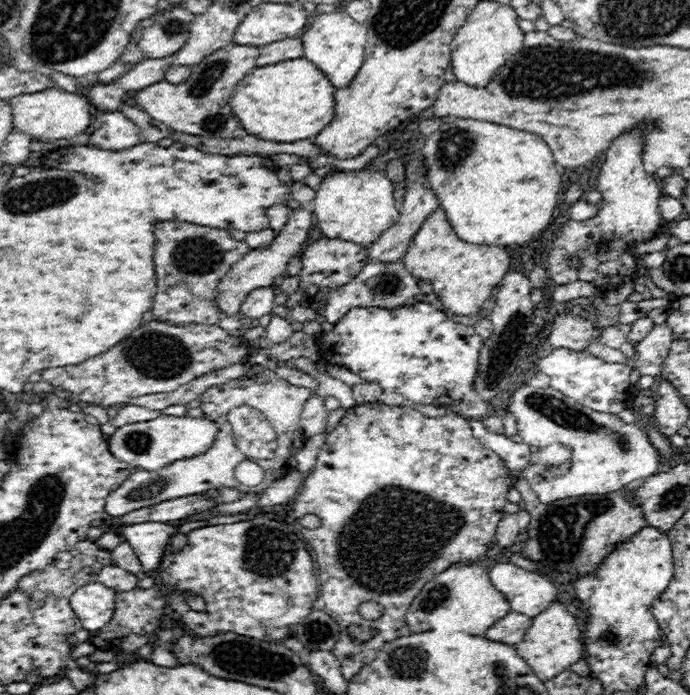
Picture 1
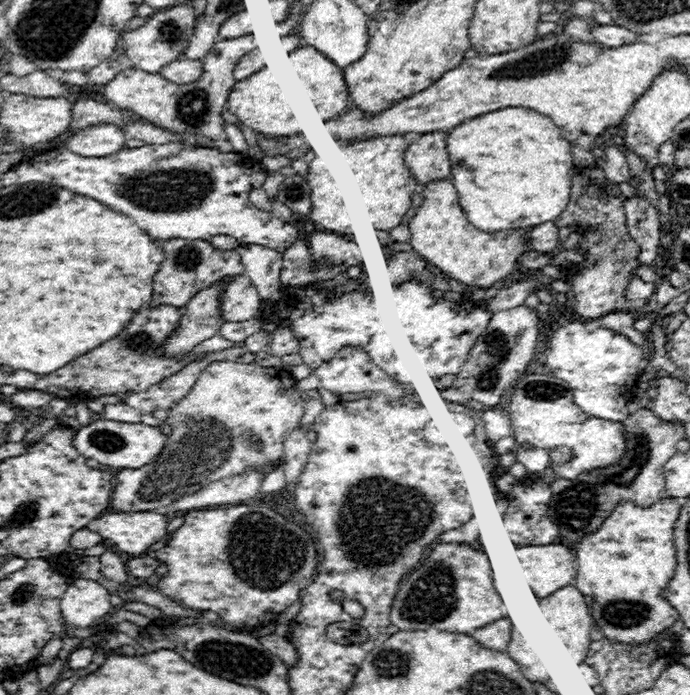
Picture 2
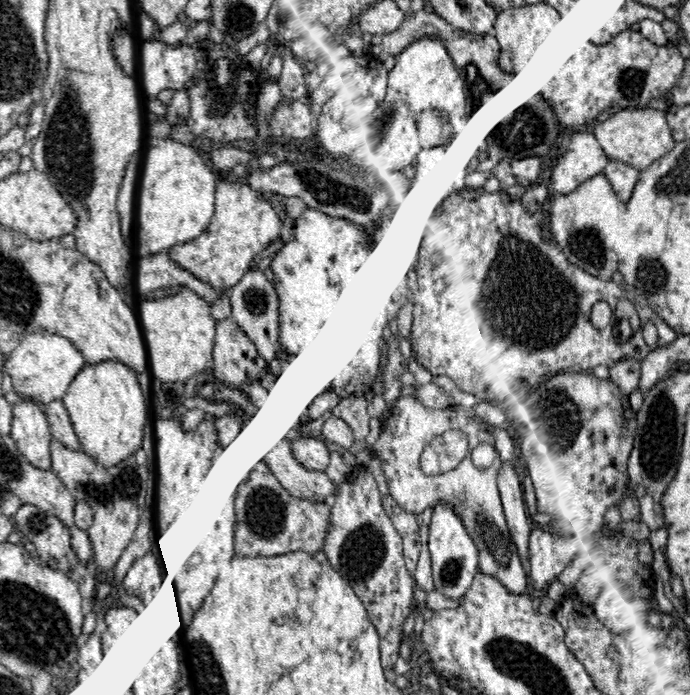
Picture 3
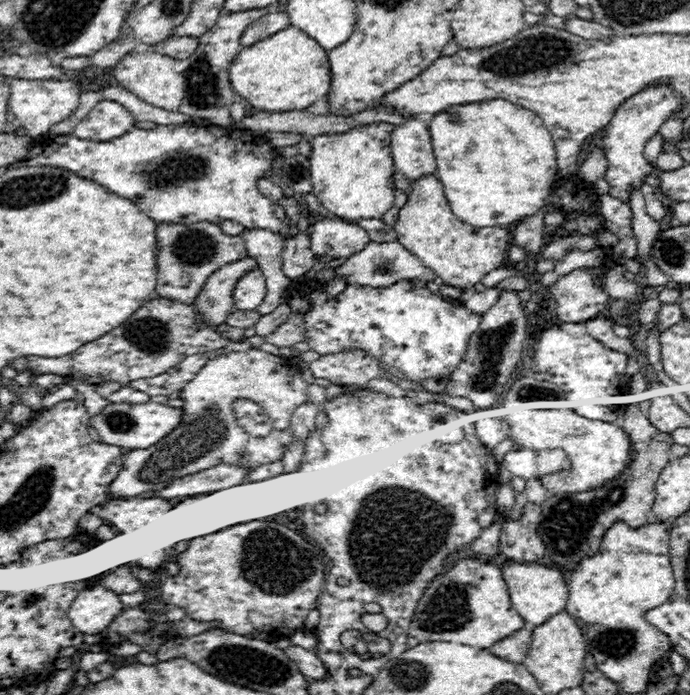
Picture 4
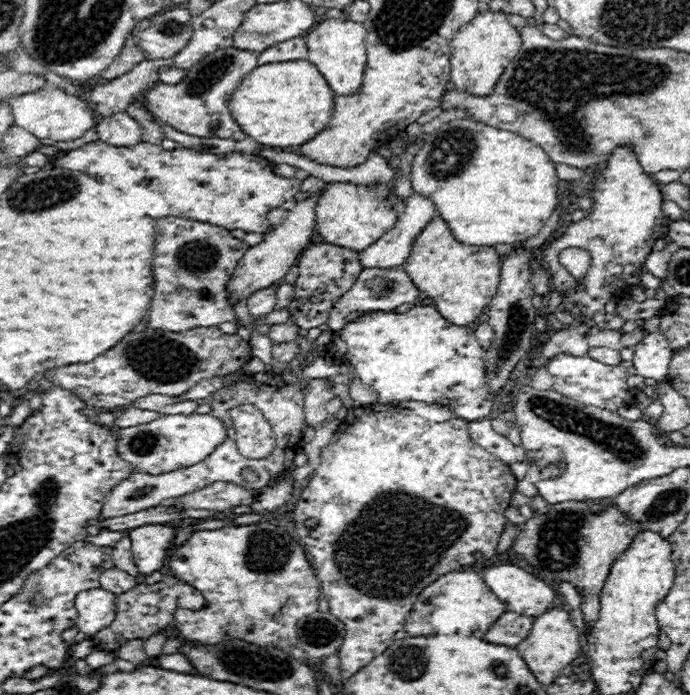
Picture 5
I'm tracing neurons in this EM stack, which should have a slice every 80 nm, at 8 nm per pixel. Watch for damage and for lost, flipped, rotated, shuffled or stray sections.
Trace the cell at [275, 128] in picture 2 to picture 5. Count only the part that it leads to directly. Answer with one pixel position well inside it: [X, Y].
[283, 104]

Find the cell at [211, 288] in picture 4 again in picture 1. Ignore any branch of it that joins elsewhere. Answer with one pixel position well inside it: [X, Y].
[262, 268]

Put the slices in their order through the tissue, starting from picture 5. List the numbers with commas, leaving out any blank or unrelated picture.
5, 1, 3, 4, 2

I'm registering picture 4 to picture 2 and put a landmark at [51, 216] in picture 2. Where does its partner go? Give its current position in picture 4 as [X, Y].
[57, 204]

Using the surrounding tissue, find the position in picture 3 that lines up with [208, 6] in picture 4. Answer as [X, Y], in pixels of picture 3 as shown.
[40, 486]

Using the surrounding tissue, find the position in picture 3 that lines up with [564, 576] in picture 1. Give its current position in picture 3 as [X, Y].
[570, 126]

